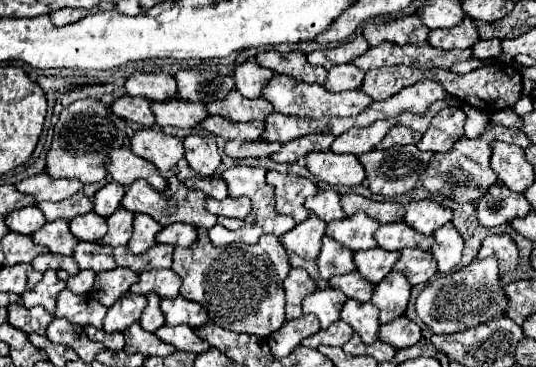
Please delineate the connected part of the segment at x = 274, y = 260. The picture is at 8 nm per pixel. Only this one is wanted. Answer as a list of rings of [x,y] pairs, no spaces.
[[[197,227],[197,241],[191,247],[175,247],[171,269],[183,279],[181,295],[201,303],[211,321],[231,331],[269,337],[285,323],[283,279],[289,273],[289,259],[275,235],[263,235],[255,245],[239,243],[213,247],[207,229]]]

